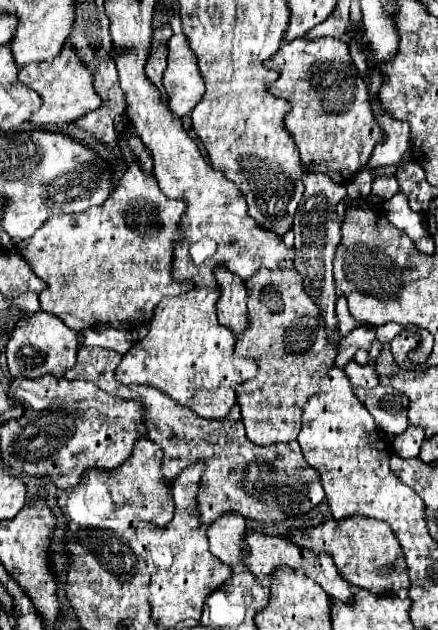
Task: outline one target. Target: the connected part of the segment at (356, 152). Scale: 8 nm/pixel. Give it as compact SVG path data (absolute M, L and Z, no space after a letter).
M320 37L314 41L294 39L292 43L284 43L278 53L266 61L266 67L280 71L280 79L270 85L270 91L288 99L292 105L292 111L286 115L286 127L292 133L296 147L300 149L304 171L324 173L338 185L350 183L350 179L360 171L360 167L366 165L366 159L370 159L374 145L382 141L384 135L380 135L380 125L372 115L368 103L368 87L358 75L348 45L334 37Z

